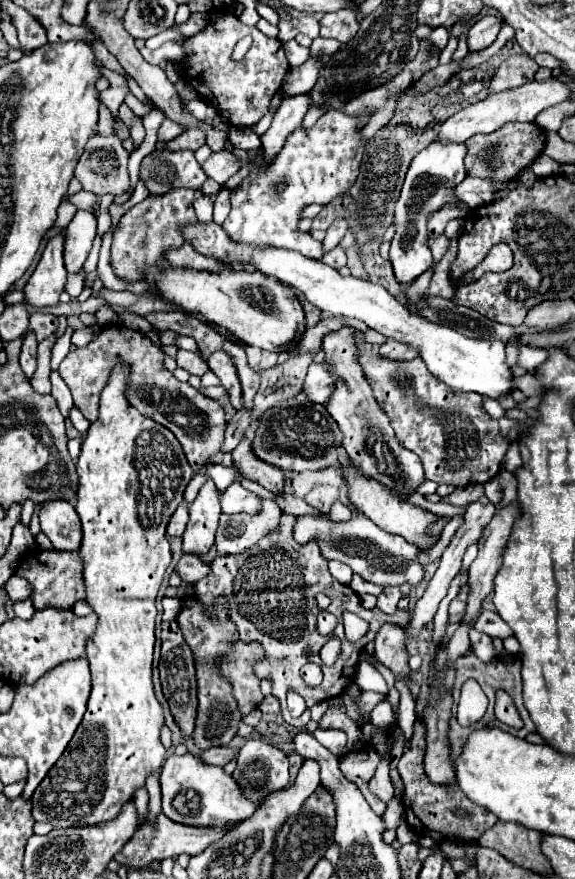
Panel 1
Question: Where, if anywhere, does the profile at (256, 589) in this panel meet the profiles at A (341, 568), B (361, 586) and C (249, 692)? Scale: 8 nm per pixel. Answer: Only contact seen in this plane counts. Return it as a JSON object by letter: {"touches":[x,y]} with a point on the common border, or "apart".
{"A":{"touches":[333,576]},"B":{"touches":[354,590]},"C":{"touches":[259,659]}}

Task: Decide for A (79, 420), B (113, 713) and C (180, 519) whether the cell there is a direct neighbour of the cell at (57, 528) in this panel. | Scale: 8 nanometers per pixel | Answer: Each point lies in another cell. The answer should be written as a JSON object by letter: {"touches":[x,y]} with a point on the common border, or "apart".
{"A":"apart","B":{"touches":[80,525]},"C":"apart"}

